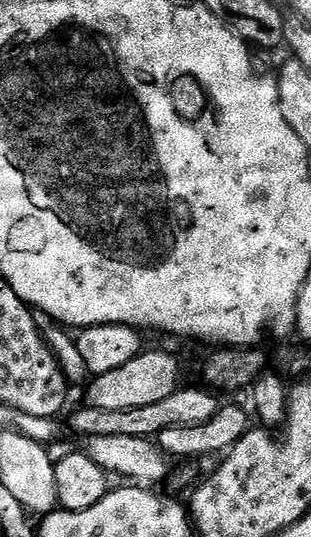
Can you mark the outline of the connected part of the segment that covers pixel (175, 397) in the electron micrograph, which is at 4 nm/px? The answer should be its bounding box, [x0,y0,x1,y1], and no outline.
[71,387,220,439]

